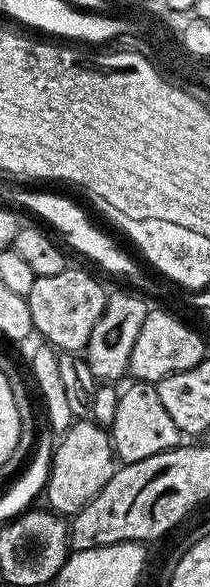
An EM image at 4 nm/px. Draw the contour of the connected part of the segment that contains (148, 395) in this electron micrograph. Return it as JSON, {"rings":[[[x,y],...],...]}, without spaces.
{"rings":[[[133,381],[125,390],[123,388],[120,390],[117,398],[115,417],[111,426],[111,440],[116,460],[121,465],[130,465],[131,463],[139,463],[139,459],[151,459],[151,455],[159,455],[168,449],[177,448],[182,444],[183,434],[179,427],[175,427],[169,412],[163,408],[156,384],[148,381]]]}

